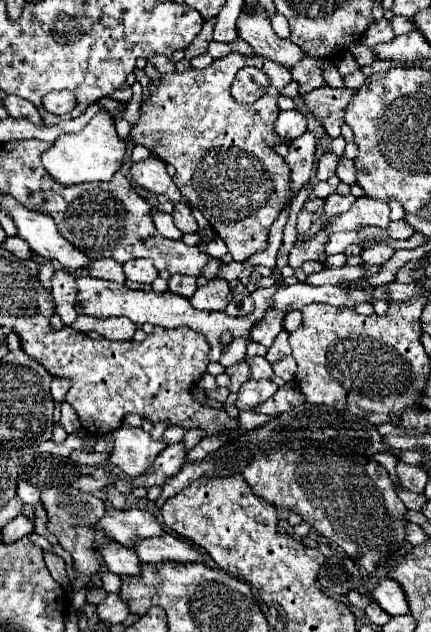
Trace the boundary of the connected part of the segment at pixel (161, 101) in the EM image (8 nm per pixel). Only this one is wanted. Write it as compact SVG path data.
M230 52L208 68L170 72L162 74L158 82L150 82L148 102L140 104L138 120L130 130L132 144L146 146L162 162L176 168L174 184L180 194L204 214L236 262L244 262L266 246L268 230L290 198L290 166L274 150L278 144L290 142L274 134L274 122L280 114L280 88L270 84L266 94L254 104L238 104L230 96L230 82L244 66L262 70L270 82L292 80L284 66L268 58L248 58Z

